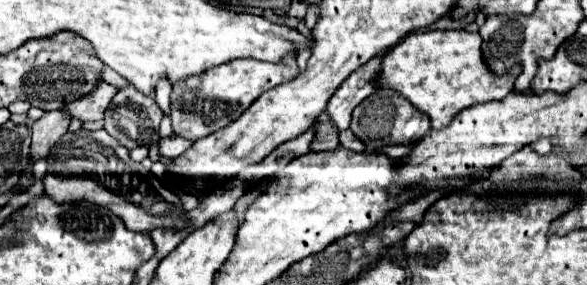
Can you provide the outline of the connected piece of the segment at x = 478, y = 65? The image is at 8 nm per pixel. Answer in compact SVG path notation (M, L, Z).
M432 29L410 33L384 57L378 87L394 89L406 99L412 99L412 105L430 117L432 129L442 129L462 109L504 99L514 91L514 81L520 71L520 65L514 65L502 75L490 71L482 57L480 33L466 29Z

